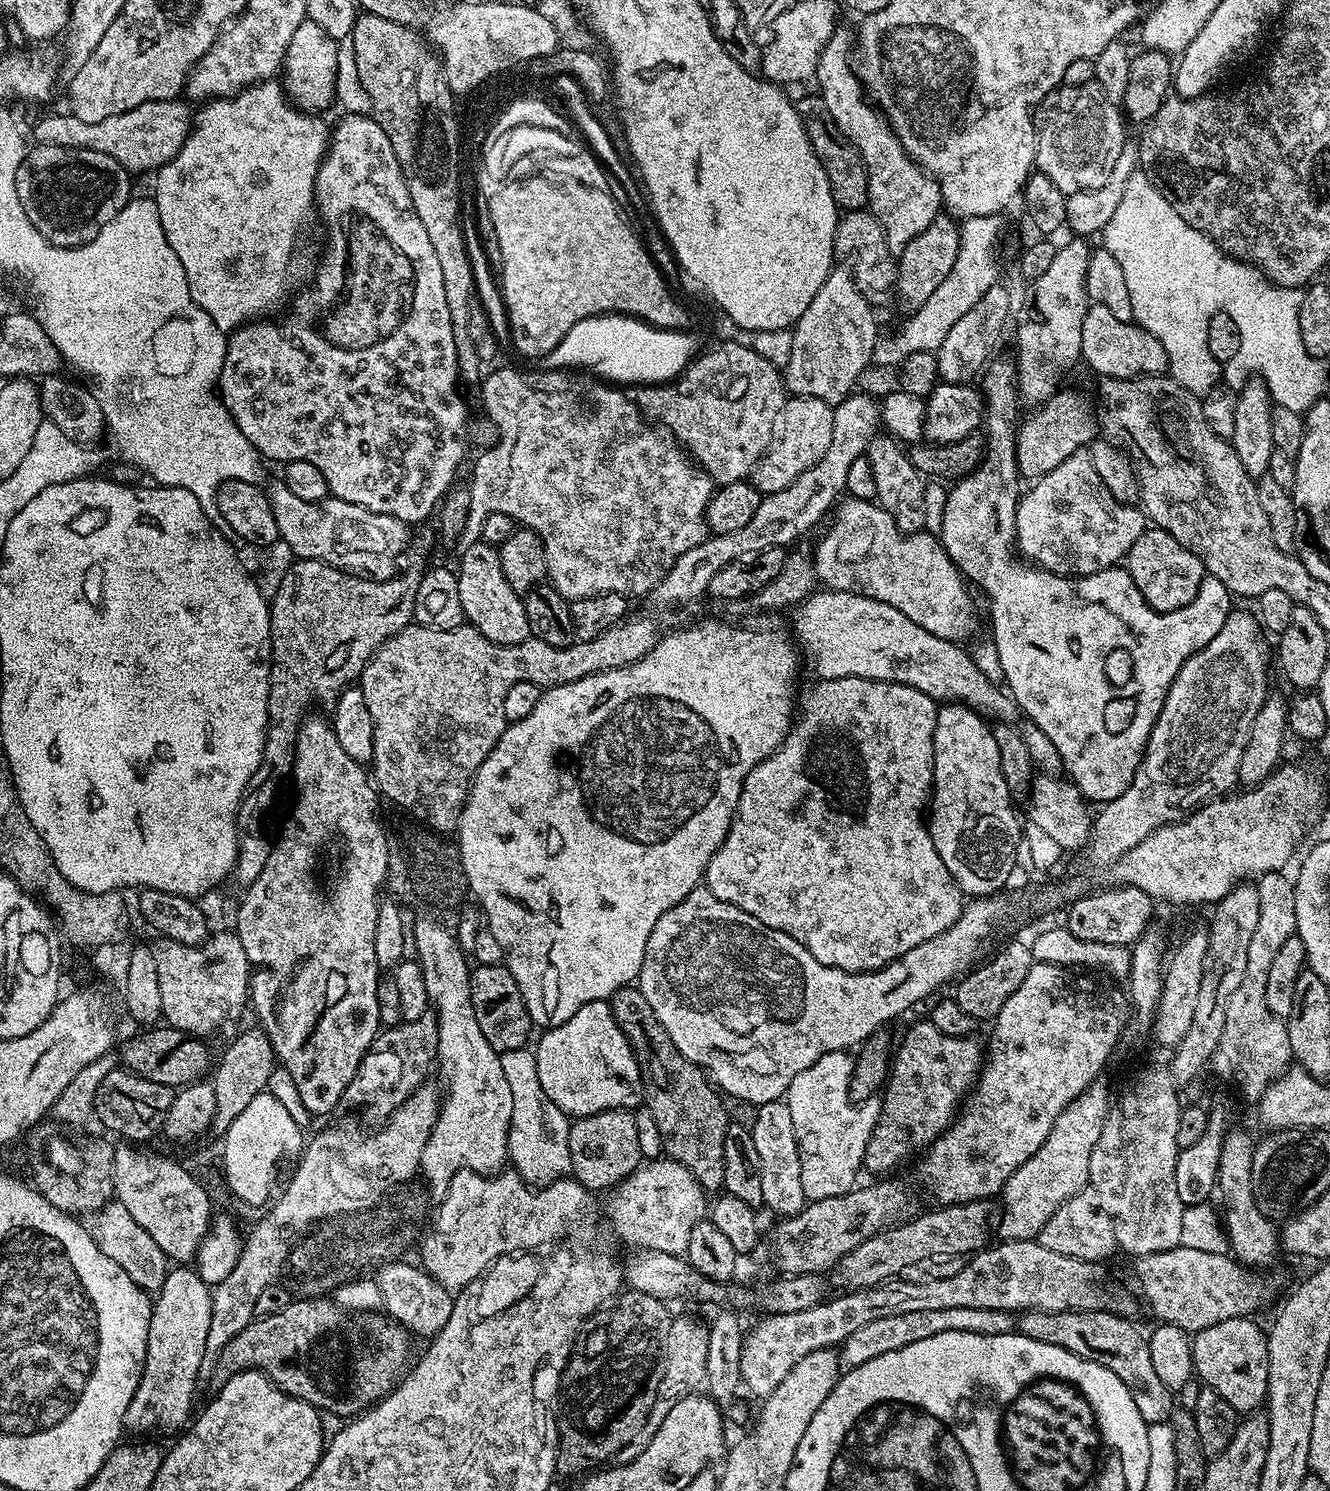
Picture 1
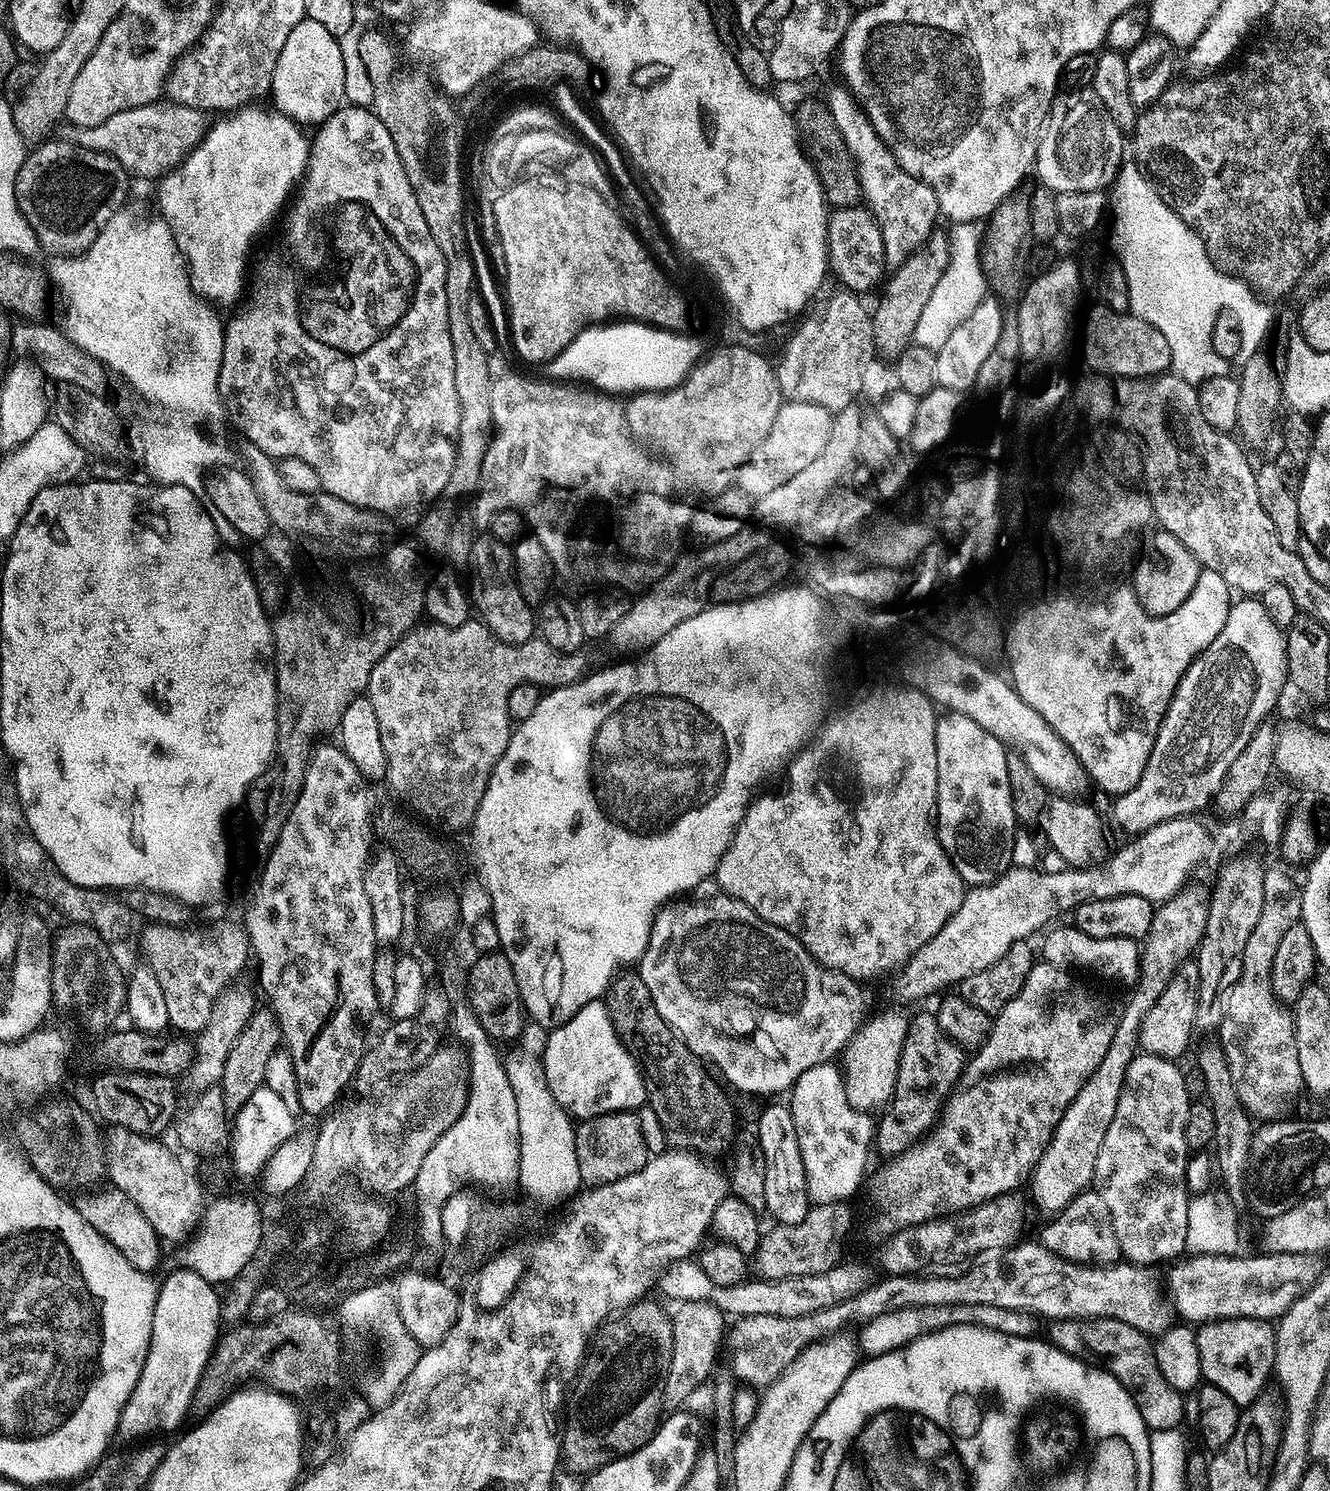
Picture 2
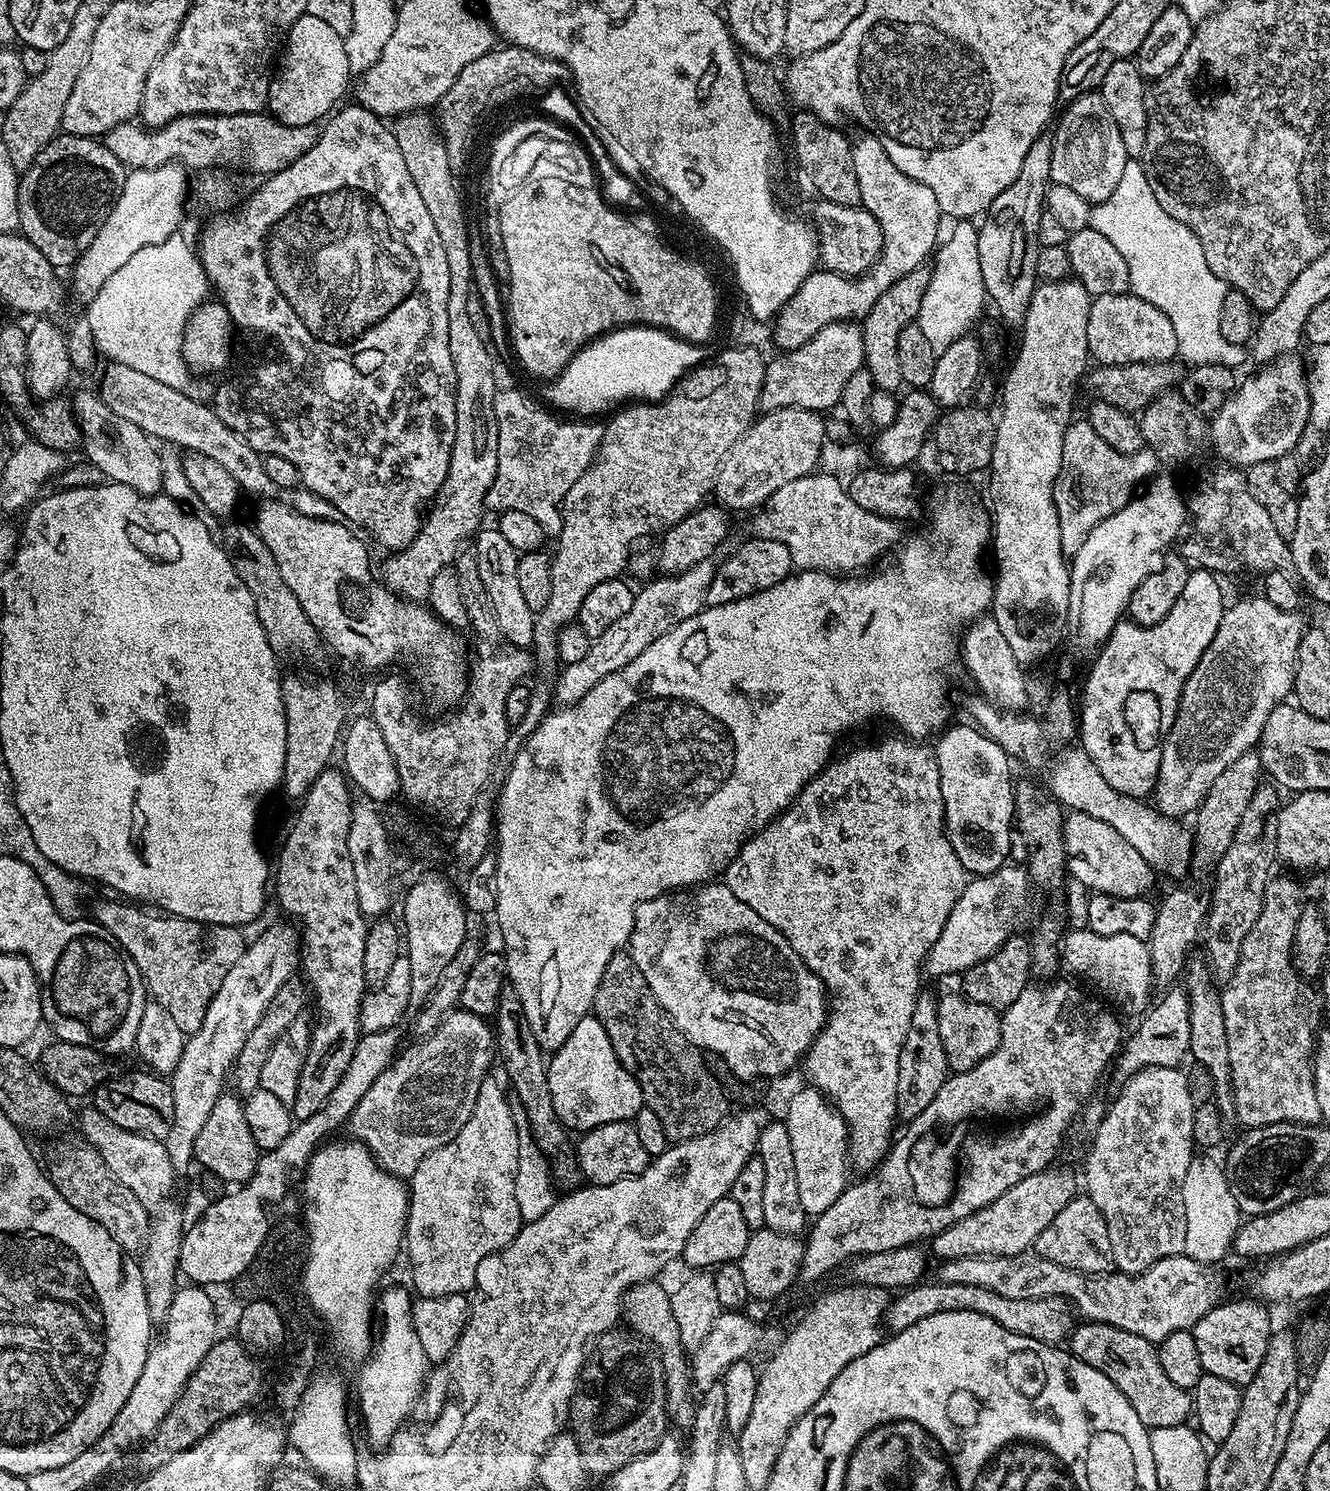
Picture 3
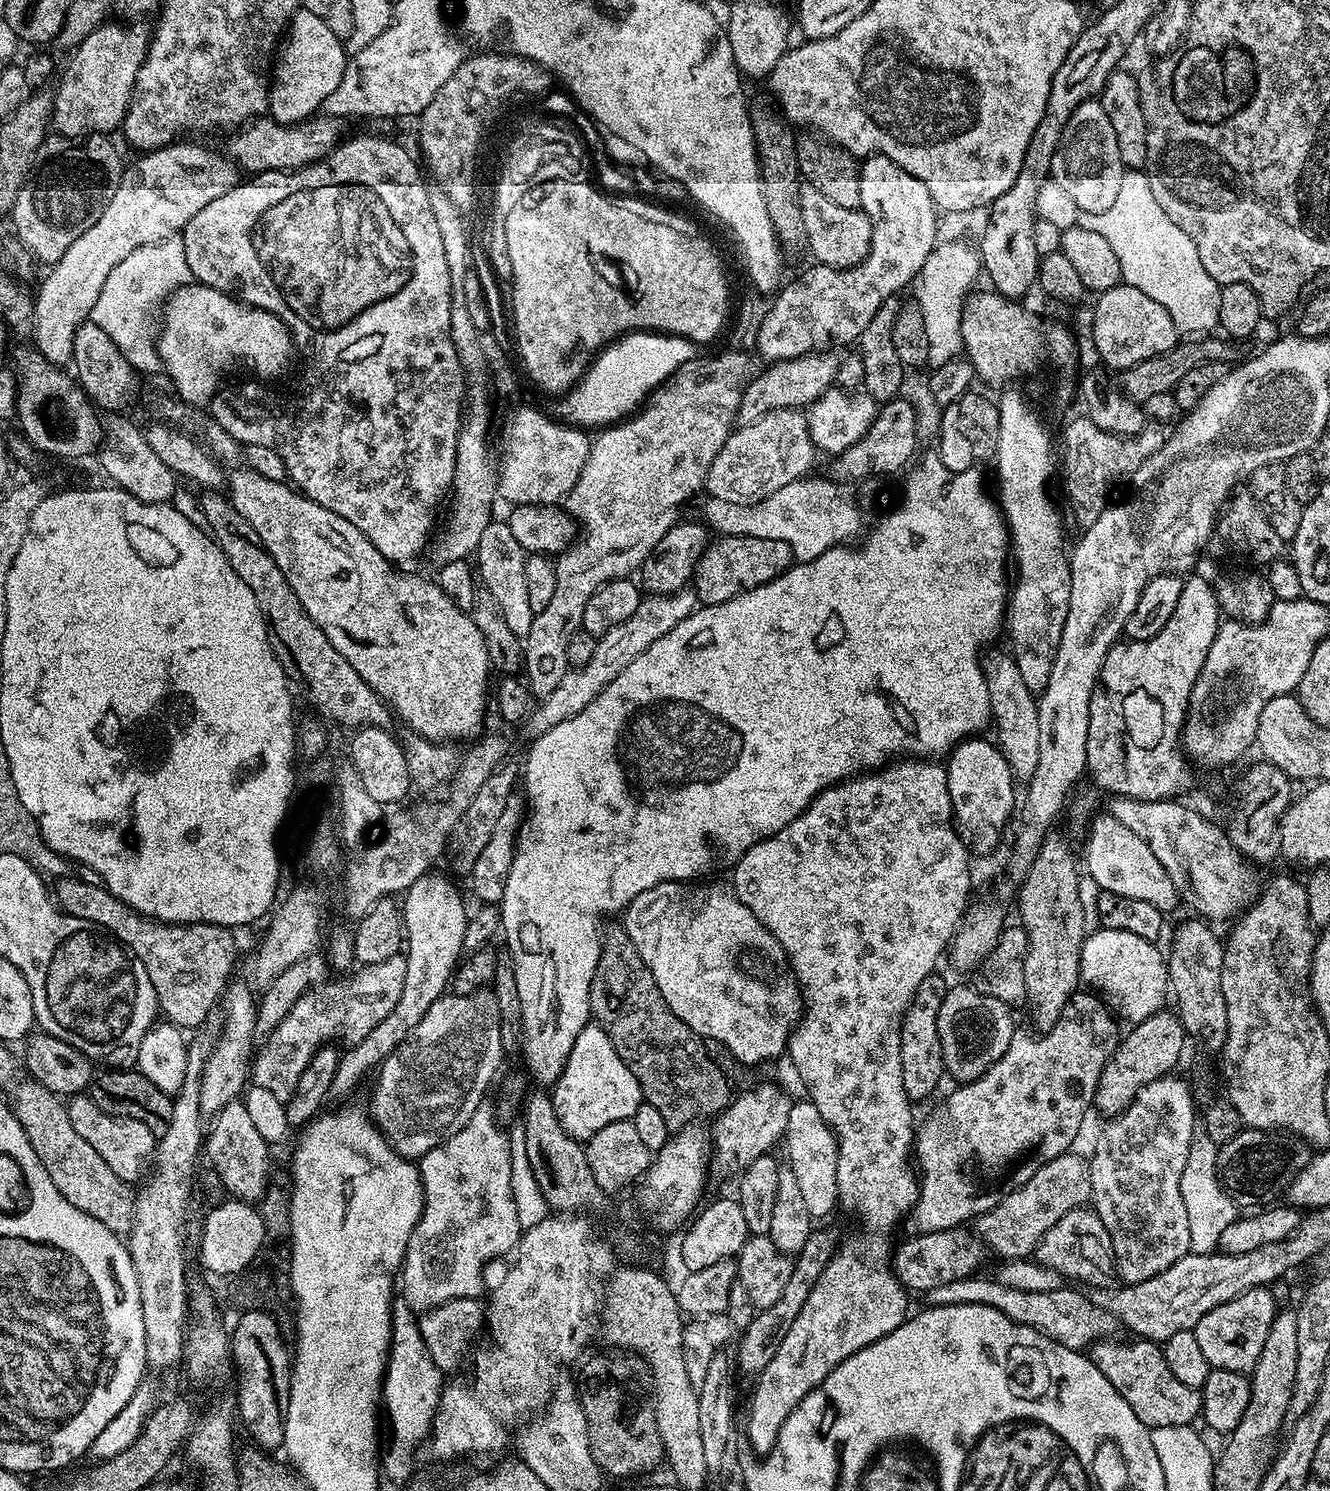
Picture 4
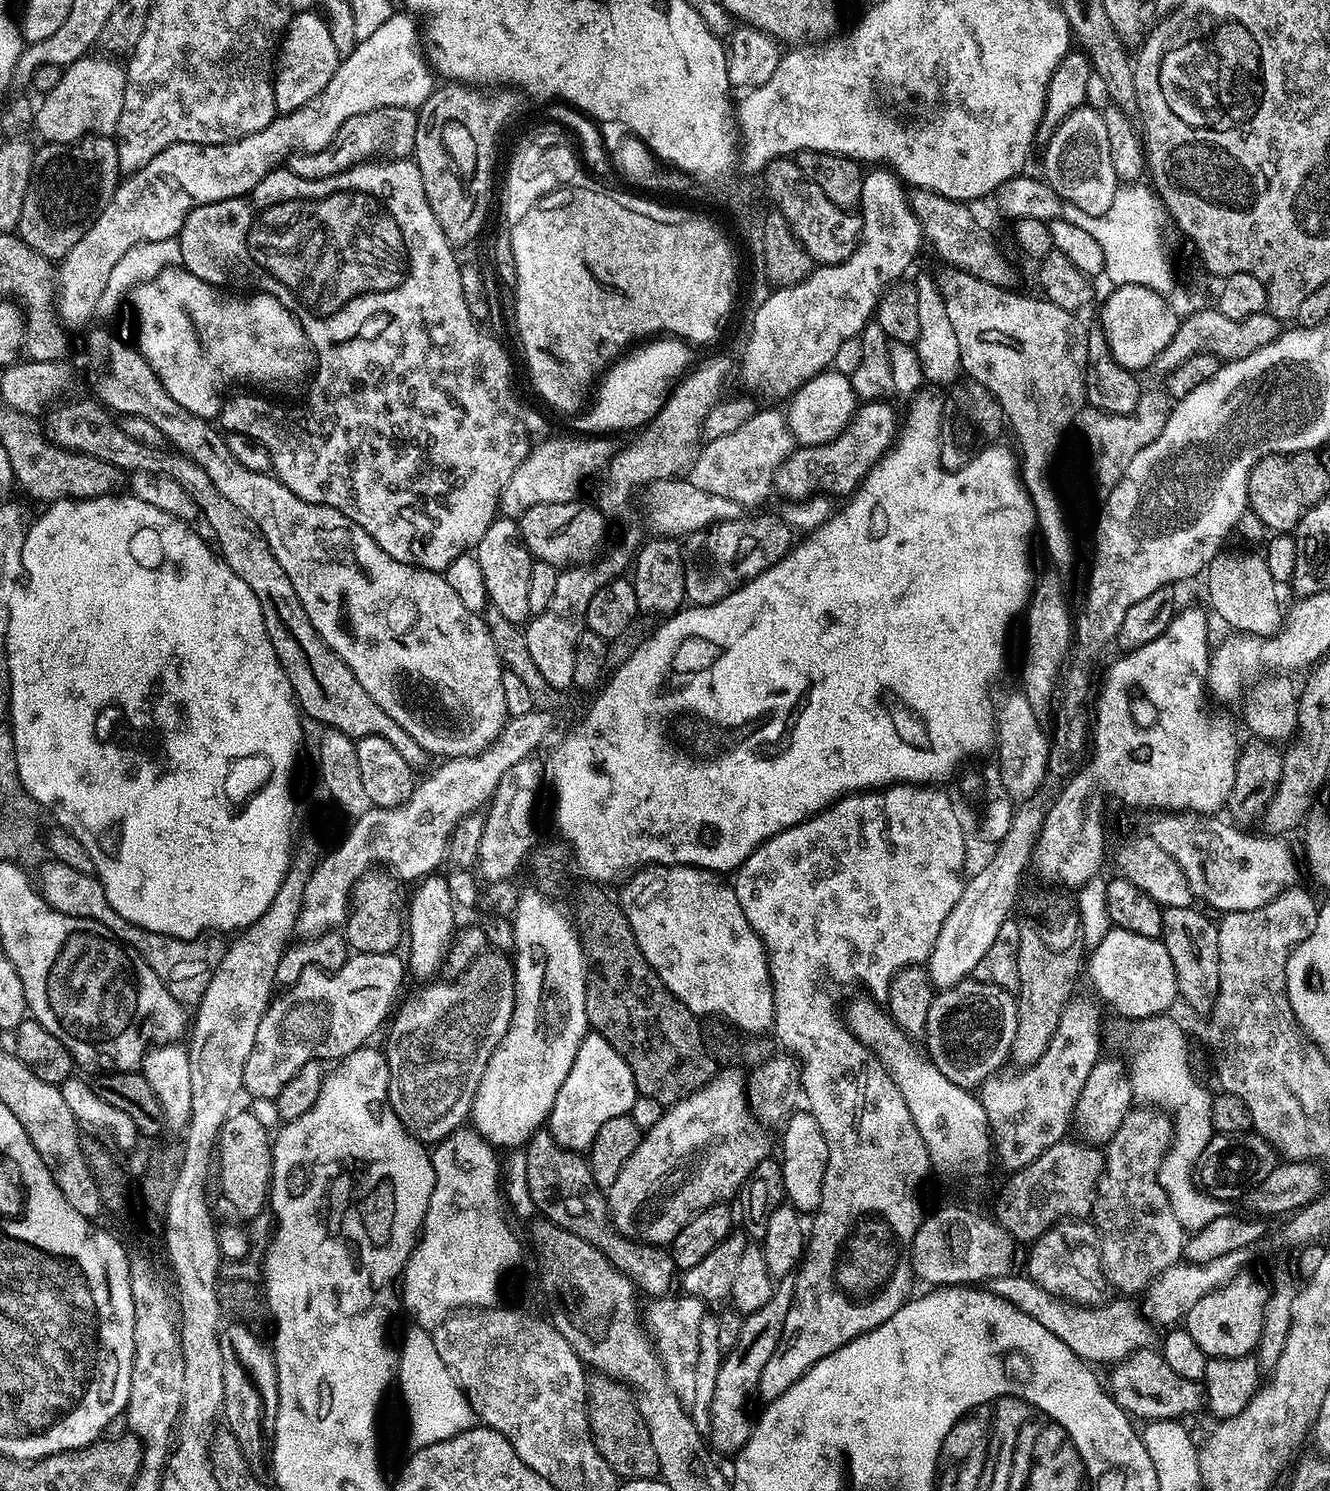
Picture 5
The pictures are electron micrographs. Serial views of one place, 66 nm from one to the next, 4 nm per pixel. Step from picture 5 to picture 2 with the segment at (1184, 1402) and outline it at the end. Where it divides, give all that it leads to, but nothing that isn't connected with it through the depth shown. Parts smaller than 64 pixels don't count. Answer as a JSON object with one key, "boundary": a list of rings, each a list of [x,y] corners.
{"boundary":[[[1118,1318],[1058,1320],[1051,1327],[1046,1333],[1051,1344],[1085,1364],[1099,1366],[1111,1374],[1128,1391],[1134,1406],[1138,1406],[1138,1414],[1142,1414],[1142,1422],[1151,1431],[1179,1429],[1185,1423],[1184,1396],[1162,1378],[1153,1341],[1145,1333],[1134,1330],[1134,1326],[1126,1326],[1126,1322],[1118,1322]]]}

